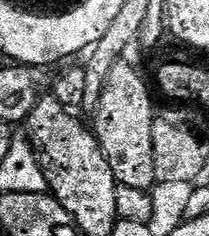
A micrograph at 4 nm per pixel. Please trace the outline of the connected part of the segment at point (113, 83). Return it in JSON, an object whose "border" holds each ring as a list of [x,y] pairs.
{"border":[[[128,61],[118,62],[114,69],[110,69],[110,77],[106,77],[94,115],[96,140],[106,161],[110,161],[110,169],[114,169],[117,184],[151,192],[157,184],[154,173],[154,121],[158,118],[158,111],[152,108],[147,81]]]}

